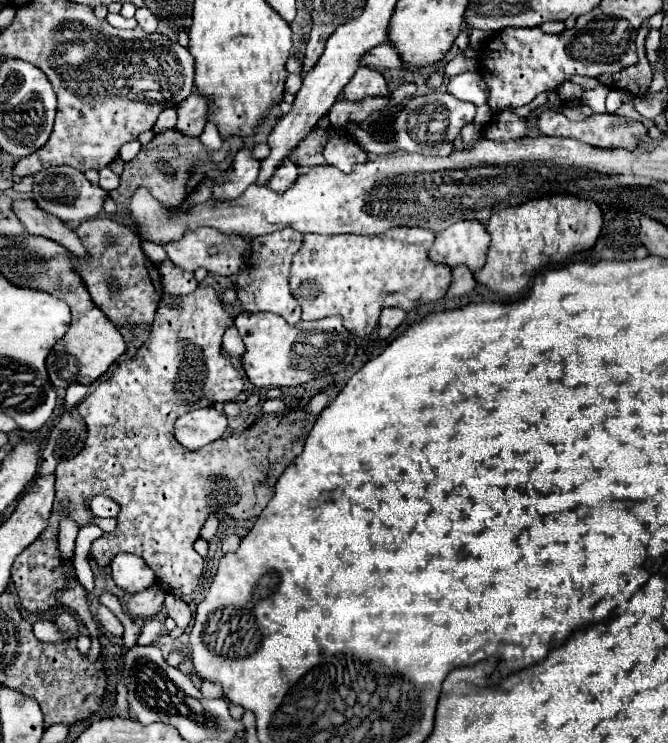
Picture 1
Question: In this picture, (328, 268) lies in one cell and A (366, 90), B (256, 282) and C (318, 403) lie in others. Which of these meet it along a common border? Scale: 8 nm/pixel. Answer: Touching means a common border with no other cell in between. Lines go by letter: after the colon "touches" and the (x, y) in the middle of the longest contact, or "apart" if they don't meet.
A: apart
B: touches (289, 279)
C: apart

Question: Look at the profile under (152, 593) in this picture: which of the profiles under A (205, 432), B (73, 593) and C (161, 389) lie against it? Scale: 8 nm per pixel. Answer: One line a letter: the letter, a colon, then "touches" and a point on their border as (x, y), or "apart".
A: apart
B: apart
C: touches (161, 587)

